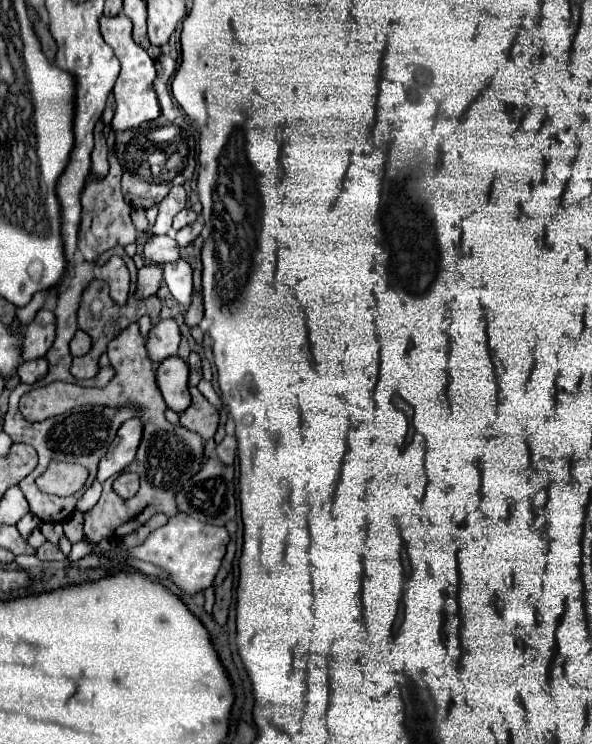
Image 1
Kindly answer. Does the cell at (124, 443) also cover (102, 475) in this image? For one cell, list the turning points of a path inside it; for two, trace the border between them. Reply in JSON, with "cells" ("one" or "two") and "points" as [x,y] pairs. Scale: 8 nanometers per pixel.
{"cells":"one","points":[[118,462]]}

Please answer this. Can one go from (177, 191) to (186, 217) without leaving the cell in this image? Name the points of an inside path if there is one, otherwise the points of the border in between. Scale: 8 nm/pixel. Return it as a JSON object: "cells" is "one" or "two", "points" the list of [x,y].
{"cells":"two","points":[[169,233],[172,229],[172,222],[175,218],[175,215],[177,215],[179,211],[182,211],[185,208]]}

